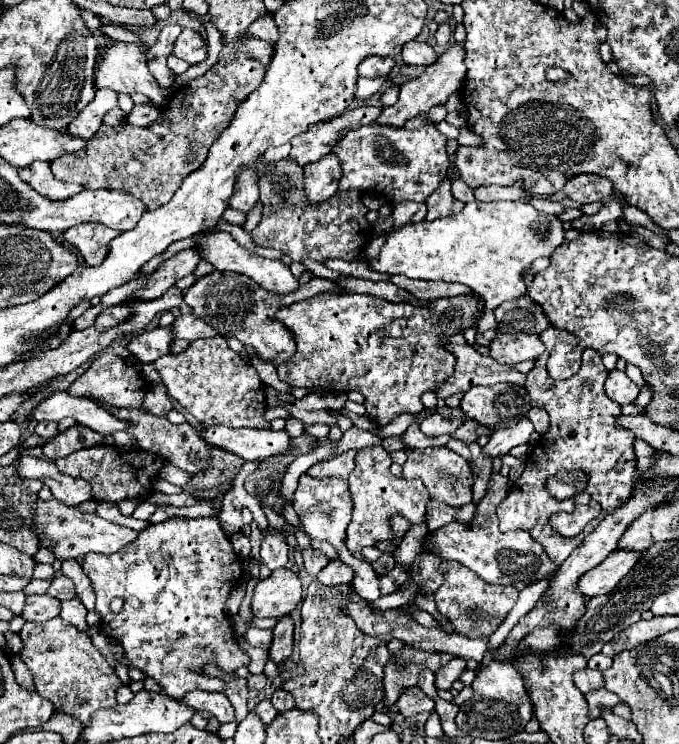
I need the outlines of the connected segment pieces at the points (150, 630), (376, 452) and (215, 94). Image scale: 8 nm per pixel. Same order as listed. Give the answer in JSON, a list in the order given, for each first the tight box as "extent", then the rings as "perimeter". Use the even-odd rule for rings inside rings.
[{"extent":[83,518,251,700],"perimeter":[[[169,518],[169,520],[165,520],[165,522],[151,524],[151,526],[147,526],[147,528],[139,534],[139,538],[135,540],[135,544],[131,544],[131,548],[123,548],[123,552],[115,552],[115,554],[95,554],[95,552],[89,552],[87,556],[83,556],[83,572],[89,576],[91,586],[93,586],[93,592],[95,592],[95,596],[97,596],[95,610],[97,610],[97,612],[101,614],[101,618],[103,618],[103,622],[101,622],[103,632],[105,632],[109,638],[121,642],[121,646],[125,648],[125,656],[127,656],[127,660],[129,660],[129,666],[131,666],[131,668],[137,668],[137,670],[141,670],[141,672],[145,672],[147,676],[151,676],[151,678],[161,686],[161,690],[163,690],[167,696],[175,696],[175,698],[181,700],[181,698],[183,698],[187,692],[191,692],[191,690],[223,692],[225,680],[207,676],[207,674],[205,674],[205,666],[207,666],[207,664],[217,664],[223,674],[233,674],[237,668],[249,666],[251,658],[249,658],[249,654],[237,644],[237,640],[235,640],[237,636],[235,636],[233,626],[231,626],[231,620],[229,620],[229,616],[227,616],[227,612],[225,612],[225,602],[227,602],[227,598],[229,598],[229,592],[231,592],[233,584],[237,584],[239,578],[241,578],[241,574],[243,574],[243,560],[235,554],[229,536],[221,530],[221,526],[219,526],[219,522],[217,522],[215,518],[197,518],[197,520],[191,520],[191,518]],[[117,596],[123,598],[125,604],[123,604],[121,612],[111,612],[109,604],[111,604],[111,600],[117,598]]]},{"extent":[347,446,428,552],"perimeter":[[[369,446],[357,452],[357,466],[349,476],[349,490],[353,496],[353,520],[347,528],[347,548],[359,552],[365,546],[377,546],[379,542],[395,542],[391,528],[391,516],[401,514],[411,526],[425,522],[428,491],[419,478],[403,480],[389,472],[391,458],[383,446]]]},{"extent":[51,48,263,210],"perimeter":[[[223,48],[219,62],[209,72],[191,80],[189,84],[185,84],[183,88],[179,88],[175,92],[175,96],[169,100],[169,104],[161,108],[161,116],[155,124],[151,124],[147,128],[137,128],[127,122],[123,122],[119,126],[102,125],[99,132],[87,142],[87,150],[73,152],[71,156],[53,160],[51,172],[55,174],[57,180],[75,182],[75,184],[81,184],[83,188],[91,188],[91,190],[107,188],[107,190],[129,192],[135,198],[139,198],[147,206],[147,210],[155,210],[161,204],[167,204],[171,200],[171,196],[177,192],[181,180],[203,164],[203,160],[207,158],[209,146],[221,136],[221,132],[227,128],[227,124],[231,124],[233,114],[239,108],[239,104],[253,90],[259,88],[261,80],[263,80],[263,72],[259,72],[259,64],[255,64],[255,60],[247,60],[247,56],[231,58],[227,48]]]}]

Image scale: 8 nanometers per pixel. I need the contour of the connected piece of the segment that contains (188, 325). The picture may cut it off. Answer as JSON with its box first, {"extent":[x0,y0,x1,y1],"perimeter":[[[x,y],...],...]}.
{"extent":[171,314,217,342],"perimeter":[[[193,314],[175,318],[171,332],[173,332],[173,338],[183,338],[183,340],[189,340],[189,342],[197,340],[197,338],[213,338],[217,334],[209,324],[195,318]]]}

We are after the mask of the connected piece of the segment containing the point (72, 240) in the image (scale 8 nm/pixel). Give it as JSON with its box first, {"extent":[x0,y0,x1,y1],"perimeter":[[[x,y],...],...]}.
{"extent":[63,222,119,266],"perimeter":[[[83,222],[77,226],[71,226],[63,232],[65,242],[69,242],[87,262],[87,266],[95,266],[103,262],[103,256],[107,256],[107,244],[117,236],[119,232],[97,224],[97,222]]]}

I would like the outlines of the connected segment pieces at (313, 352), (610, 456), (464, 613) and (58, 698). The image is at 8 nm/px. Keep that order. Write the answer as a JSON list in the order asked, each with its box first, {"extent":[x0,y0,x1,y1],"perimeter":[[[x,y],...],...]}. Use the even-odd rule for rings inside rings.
[{"extent":[275,292,485,426],"perimeter":[[[321,292],[275,314],[275,318],[295,334],[297,342],[297,352],[291,362],[277,366],[279,378],[295,388],[317,386],[329,392],[359,390],[365,396],[363,406],[367,408],[367,416],[385,426],[403,412],[415,414],[425,410],[421,394],[427,390],[437,390],[453,374],[455,356],[445,348],[443,338],[463,334],[467,328],[475,326],[485,316],[485,312],[479,310],[479,302],[481,298],[475,292],[457,294],[453,298],[435,298],[425,306],[413,306],[411,302],[389,302],[371,294]]]},{"extent":[497,326,637,566],"perimeter":[[[549,326],[545,332],[539,334],[539,338],[545,344],[545,352],[535,360],[535,368],[527,374],[527,382],[525,382],[525,388],[531,396],[531,404],[545,408],[549,412],[549,418],[551,418],[549,432],[533,446],[531,454],[525,462],[523,476],[511,486],[507,498],[497,508],[499,530],[503,530],[503,532],[529,530],[531,536],[543,544],[543,548],[547,550],[547,554],[551,556],[551,560],[557,566],[583,542],[583,538],[609,512],[615,512],[621,506],[621,500],[631,498],[633,482],[637,480],[637,462],[635,462],[635,454],[633,454],[635,436],[631,436],[631,432],[615,426],[615,416],[621,414],[621,406],[615,404],[605,394],[603,382],[607,378],[607,368],[601,362],[601,354],[595,352],[593,348],[585,348],[579,374],[575,374],[567,380],[553,380],[547,374],[545,364],[547,364],[551,348],[559,343],[559,336],[561,336],[561,340],[565,340],[569,344],[579,342],[579,338],[573,336],[571,332]],[[559,470],[583,470],[583,472],[587,470],[589,486],[577,498],[593,498],[593,500],[601,502],[601,508],[603,508],[601,514],[595,520],[591,520],[585,526],[585,530],[575,538],[565,538],[565,536],[557,534],[549,524],[549,518],[553,512],[571,510],[573,504],[577,502],[575,498],[559,502],[545,492],[545,480]]]},{"extent":[433,560,519,638],"perimeter":[[[451,560],[441,562],[439,570],[443,572],[445,580],[439,586],[439,590],[433,592],[437,610],[441,616],[445,616],[453,624],[455,632],[461,636],[473,636],[473,638],[491,636],[503,624],[503,620],[507,618],[507,614],[517,602],[519,590],[515,586],[487,584],[485,580],[475,576],[475,572],[471,572],[459,562],[451,562]],[[475,614],[479,614],[479,618],[475,618]]]},{"extent":[19,616,123,726],"perimeter":[[[57,616],[55,620],[43,624],[25,622],[19,636],[23,640],[19,656],[33,674],[35,692],[51,700],[55,712],[69,714],[87,726],[89,718],[97,710],[117,704],[115,692],[123,686],[123,682],[117,678],[115,668],[107,662],[107,658],[93,646],[87,632],[77,630],[73,624]]]}]

